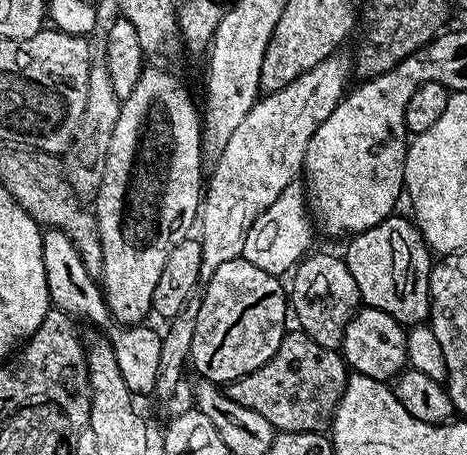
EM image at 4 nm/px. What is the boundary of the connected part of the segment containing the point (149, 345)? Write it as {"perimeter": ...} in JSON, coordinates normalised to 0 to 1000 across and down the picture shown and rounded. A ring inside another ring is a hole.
{"perimeter":[[[99,503],[90,516],[94,596],[101,598],[101,620],[107,662],[141,690],[182,699],[193,714],[227,725],[225,736],[246,767],[246,787],[255,798],[255,818],[287,868],[330,864],[340,800],[347,791],[347,736],[315,721],[317,714],[296,712],[272,719],[242,712],[240,690],[225,664],[223,644],[206,613],[186,604],[178,576],[152,527],[124,505]],[[229,719],[238,719],[233,725]]]}

